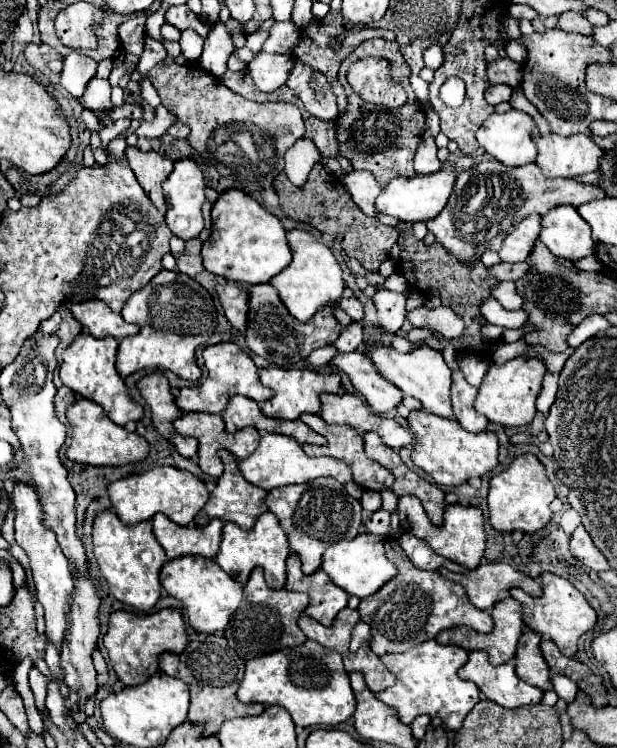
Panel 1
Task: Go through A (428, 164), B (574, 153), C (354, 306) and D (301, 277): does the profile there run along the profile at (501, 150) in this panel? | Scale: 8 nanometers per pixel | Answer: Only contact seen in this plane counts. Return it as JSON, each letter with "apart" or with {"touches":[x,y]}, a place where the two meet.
{"A":"apart","B":{"touches":[535,145]},"C":"apart","D":"apart"}

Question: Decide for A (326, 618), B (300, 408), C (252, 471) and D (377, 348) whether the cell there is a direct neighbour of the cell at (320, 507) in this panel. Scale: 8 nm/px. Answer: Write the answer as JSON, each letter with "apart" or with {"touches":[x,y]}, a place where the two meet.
{"A":{"touches":[301,564]},"B":"apart","C":{"touches":[307,481]},"D":"apart"}

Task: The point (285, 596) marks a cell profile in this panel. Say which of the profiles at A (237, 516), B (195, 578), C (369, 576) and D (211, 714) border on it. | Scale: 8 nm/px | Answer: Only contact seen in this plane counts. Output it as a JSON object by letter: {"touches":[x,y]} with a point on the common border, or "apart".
{"A":"apart","B":{"touches":[236,610]},"C":"apart","D":{"touches":[233,649]}}

